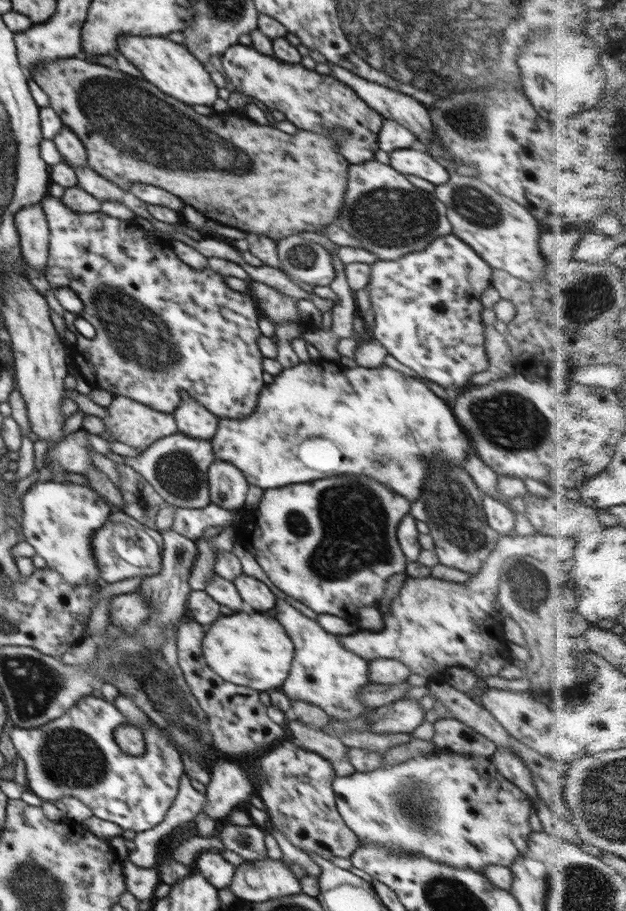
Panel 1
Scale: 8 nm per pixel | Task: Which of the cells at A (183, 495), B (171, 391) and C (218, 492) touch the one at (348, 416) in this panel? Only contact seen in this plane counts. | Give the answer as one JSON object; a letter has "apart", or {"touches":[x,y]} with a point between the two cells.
{"A":{"touches":[212,450]},"B":{"touches":[249,413]},"C":{"touches":[235,467]}}

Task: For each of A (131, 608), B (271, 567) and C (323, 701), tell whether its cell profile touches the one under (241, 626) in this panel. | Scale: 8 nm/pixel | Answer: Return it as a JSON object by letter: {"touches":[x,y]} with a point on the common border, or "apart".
{"A":"apart","B":"apart","C":{"touches":[292,644]}}

